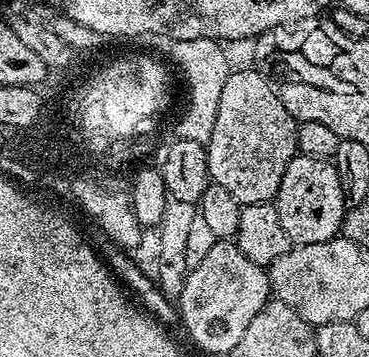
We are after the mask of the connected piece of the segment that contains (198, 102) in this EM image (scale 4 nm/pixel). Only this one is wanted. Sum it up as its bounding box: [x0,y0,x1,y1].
[165,40,232,145]

